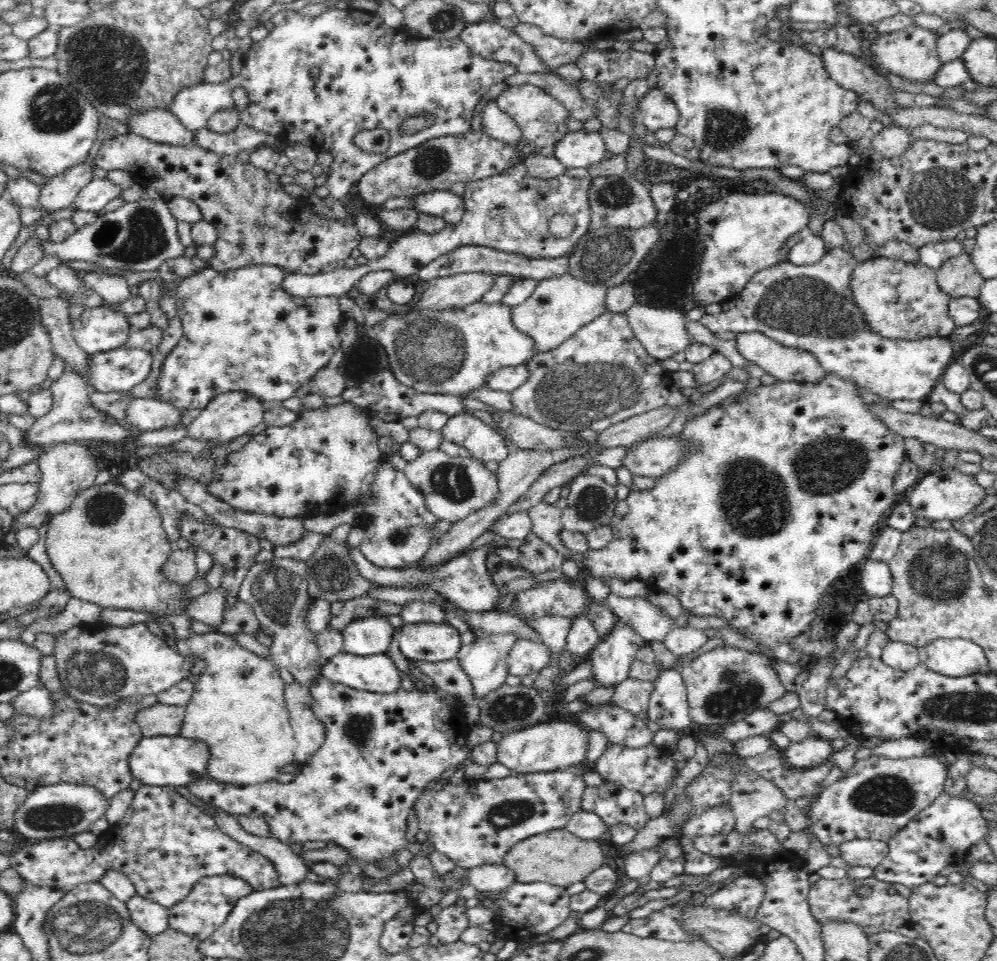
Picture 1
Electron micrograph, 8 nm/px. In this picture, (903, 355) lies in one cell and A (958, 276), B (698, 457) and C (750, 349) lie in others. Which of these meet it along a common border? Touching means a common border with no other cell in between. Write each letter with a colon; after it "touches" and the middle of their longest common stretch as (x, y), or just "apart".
A: apart
B: touches (840, 378)
C: touches (787, 347)

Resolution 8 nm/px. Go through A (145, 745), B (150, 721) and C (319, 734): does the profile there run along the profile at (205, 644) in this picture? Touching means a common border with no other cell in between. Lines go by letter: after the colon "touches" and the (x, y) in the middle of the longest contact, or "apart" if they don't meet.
A: touches (207, 749)
B: touches (183, 720)
C: touches (290, 723)

